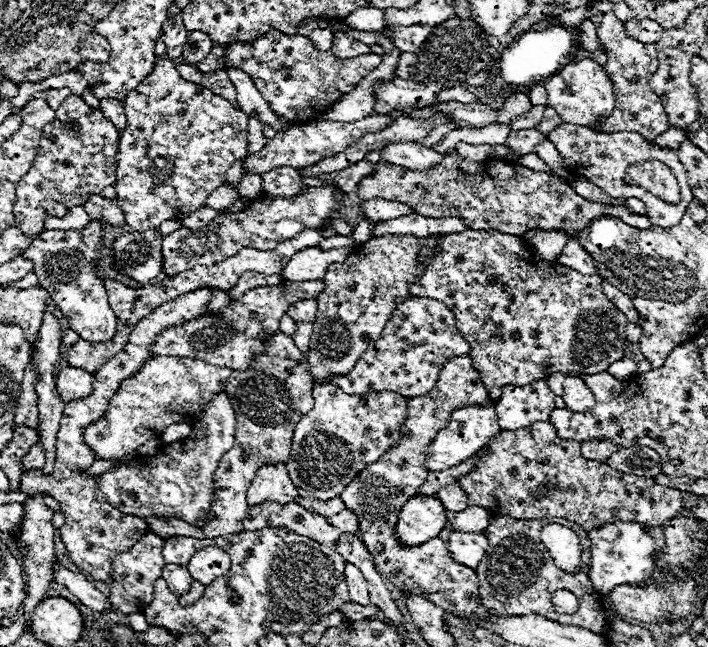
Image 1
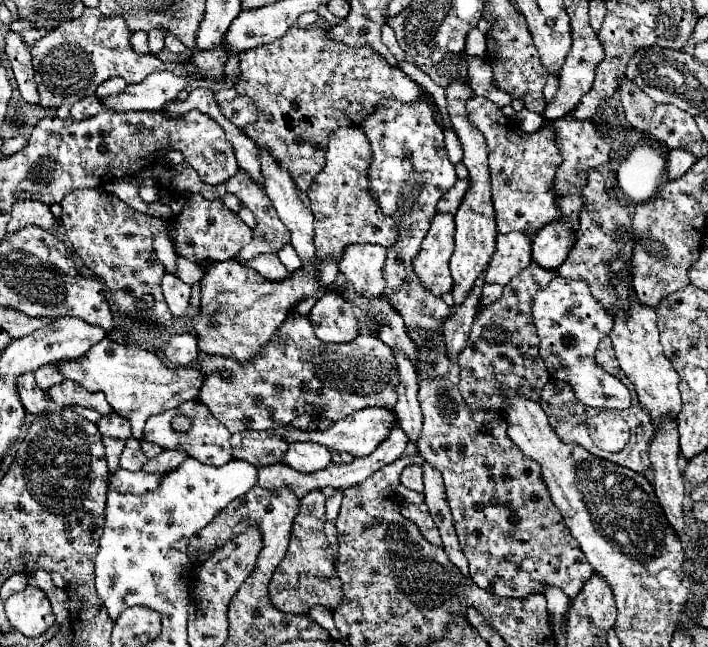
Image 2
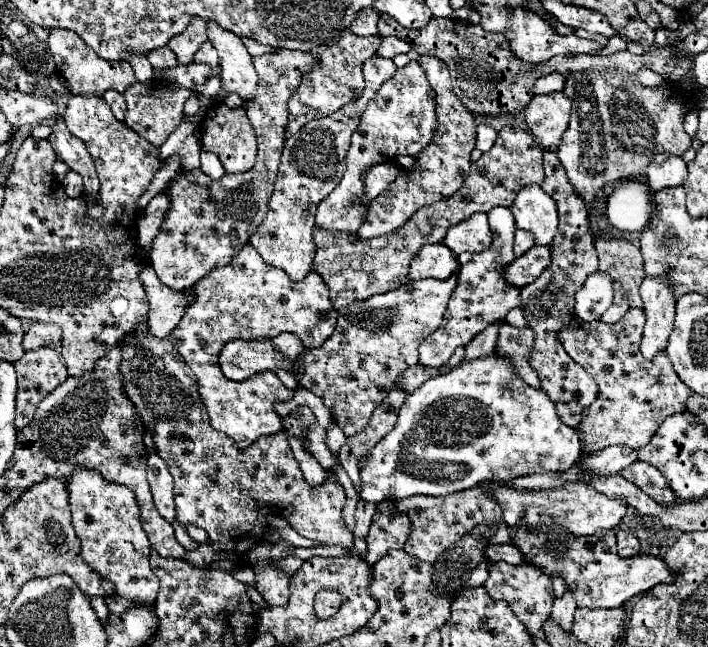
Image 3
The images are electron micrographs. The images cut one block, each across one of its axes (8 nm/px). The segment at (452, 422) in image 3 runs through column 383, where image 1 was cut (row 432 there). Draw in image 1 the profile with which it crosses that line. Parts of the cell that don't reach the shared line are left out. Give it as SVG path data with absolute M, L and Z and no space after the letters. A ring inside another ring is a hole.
M494 402L490 406L470 406L470 408L460 408L456 412L452 412L452 420L446 428L442 428L436 438L432 440L430 448L428 448L428 468L430 470L446 470L452 466L462 464L464 460L468 460L470 456L474 456L478 450L482 450L490 438L498 436L500 428L498 428L498 418L494 412Z

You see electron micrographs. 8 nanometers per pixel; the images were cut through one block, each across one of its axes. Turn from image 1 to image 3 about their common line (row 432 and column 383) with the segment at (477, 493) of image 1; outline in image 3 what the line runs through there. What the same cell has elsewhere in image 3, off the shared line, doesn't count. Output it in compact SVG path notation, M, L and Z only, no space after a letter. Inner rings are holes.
M384 500L378 504L376 514L372 518L370 532L366 536L366 556L364 562L374 568L374 564L392 548L402 548L406 538L412 532L412 522L406 514L400 514L394 506L394 500Z

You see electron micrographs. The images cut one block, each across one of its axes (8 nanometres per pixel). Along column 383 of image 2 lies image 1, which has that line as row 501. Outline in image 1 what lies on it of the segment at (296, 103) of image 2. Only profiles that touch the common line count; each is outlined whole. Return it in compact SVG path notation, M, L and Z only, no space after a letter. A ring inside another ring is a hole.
M202 288L198 292L190 292L186 296L180 296L178 300L170 300L162 304L158 310L154 310L150 316L142 318L134 332L128 338L126 348L116 354L112 360L108 360L94 376L92 376L92 394L84 400L74 400L64 406L64 414L60 420L60 430L56 438L56 464L52 474L44 474L42 470L30 470L22 474L20 490L26 494L42 492L44 496L50 496L58 500L60 510L66 518L64 526L58 530L60 538L68 550L68 556L72 564L86 574L94 582L112 582L112 562L118 554L132 548L144 534L148 534L148 526L142 518L130 516L124 512L118 512L118 508L112 508L106 502L96 500L96 476L84 476L80 470L88 470L94 464L94 452L90 452L90 446L84 442L84 428L98 422L100 416L106 414L110 398L120 388L120 382L134 376L152 356L150 344L154 344L154 338L158 332L164 332L166 328L174 324L184 324L192 318L198 318L206 314L206 308L212 300L210 288Z

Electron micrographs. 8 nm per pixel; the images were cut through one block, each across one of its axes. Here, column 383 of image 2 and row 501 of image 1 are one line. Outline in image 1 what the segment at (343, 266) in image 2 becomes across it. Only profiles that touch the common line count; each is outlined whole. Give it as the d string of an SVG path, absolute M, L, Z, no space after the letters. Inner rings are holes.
M276 464L276 466L262 466L256 472L256 478L248 490L248 506L254 504L264 504L266 500L278 500L280 504L288 504L288 500L296 500L298 490L294 488L286 466Z

